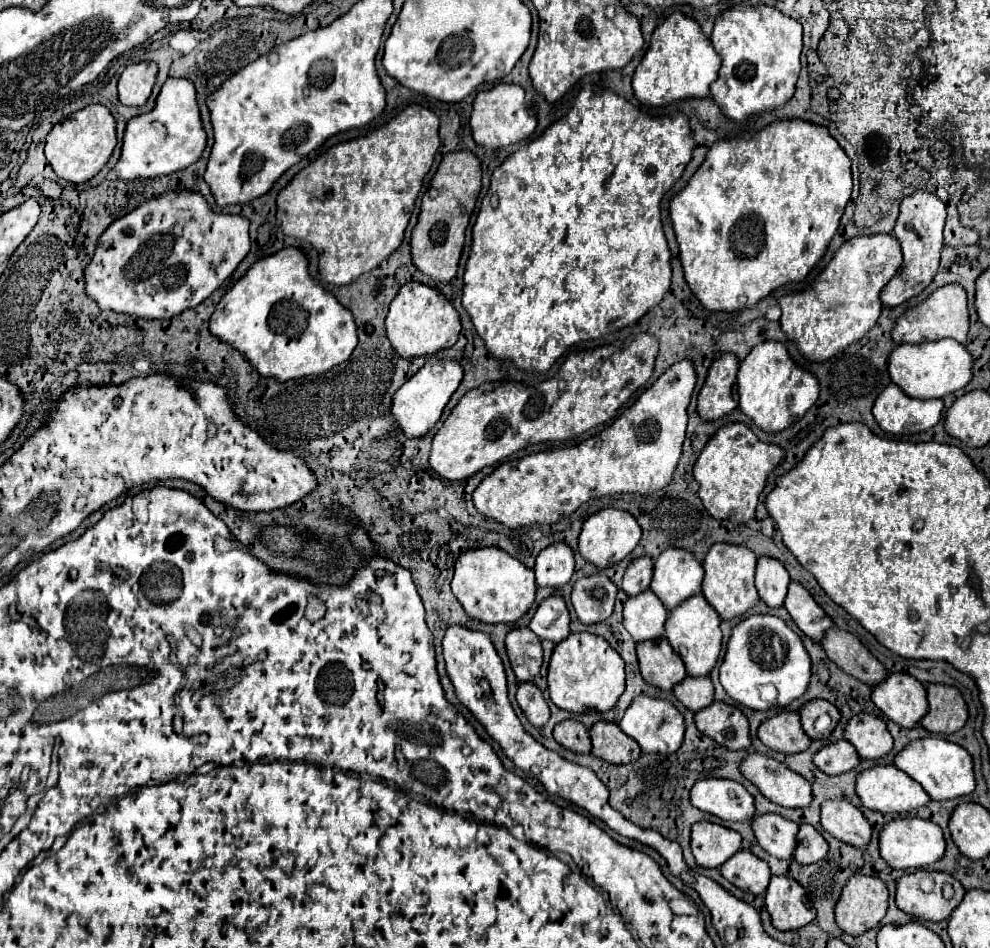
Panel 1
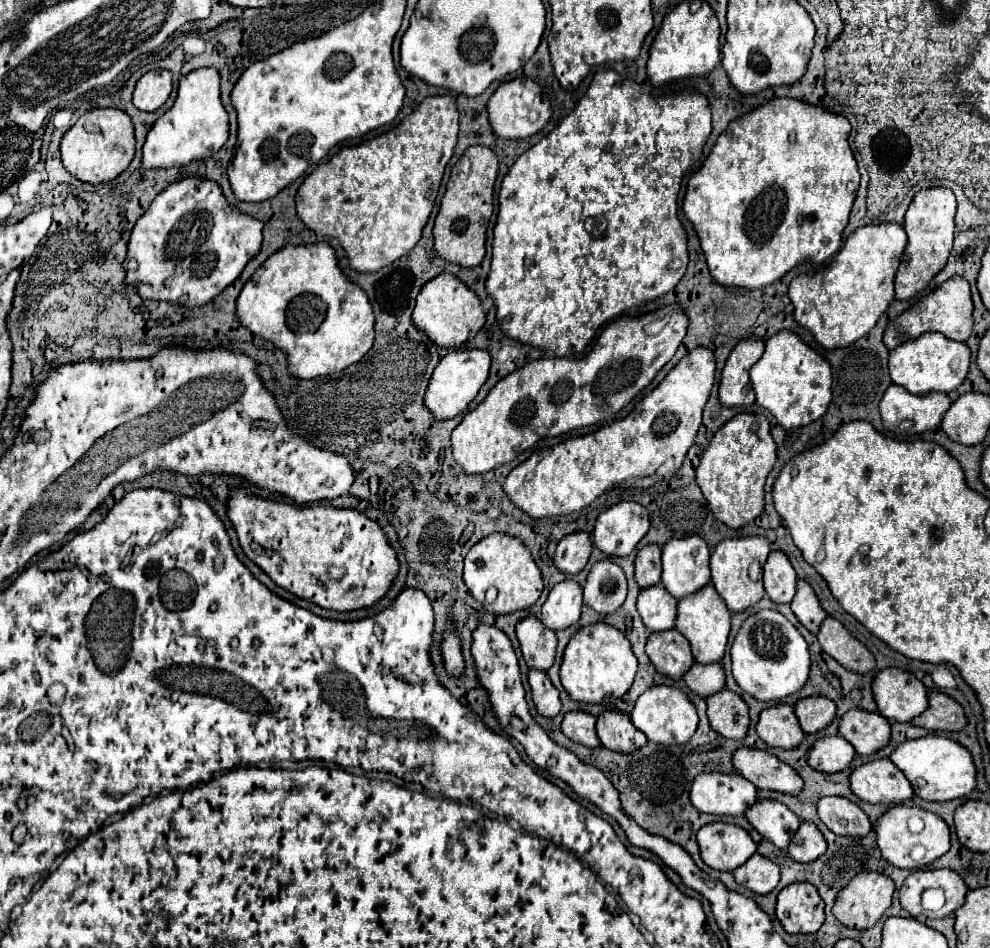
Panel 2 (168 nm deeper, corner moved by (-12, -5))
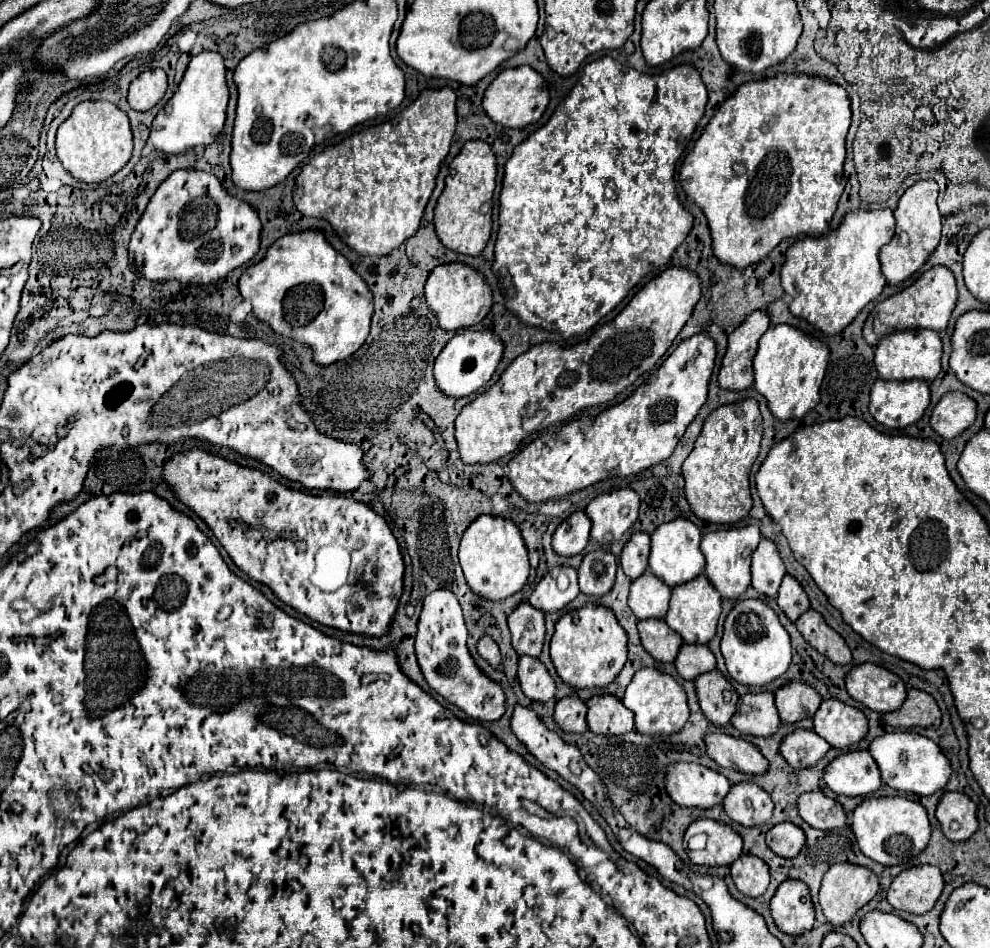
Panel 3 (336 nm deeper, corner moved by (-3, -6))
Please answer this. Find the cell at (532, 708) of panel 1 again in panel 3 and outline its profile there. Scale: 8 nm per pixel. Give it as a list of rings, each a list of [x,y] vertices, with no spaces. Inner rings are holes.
[[[520,656],[518,660],[518,680],[526,698],[534,702],[548,702],[554,698],[554,680],[546,666],[538,658]]]

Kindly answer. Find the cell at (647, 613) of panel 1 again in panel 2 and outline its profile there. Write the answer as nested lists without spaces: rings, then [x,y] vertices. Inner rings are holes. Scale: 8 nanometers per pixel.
[[[657,583],[655,587],[645,587],[637,599],[637,611],[649,631],[667,631],[675,627],[677,617],[677,599]]]

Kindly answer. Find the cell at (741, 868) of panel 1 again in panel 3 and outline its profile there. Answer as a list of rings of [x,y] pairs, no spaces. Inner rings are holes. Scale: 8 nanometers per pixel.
[[[744,854],[730,866],[730,876],[736,884],[736,888],[752,898],[758,898],[766,892],[770,884],[770,872],[766,868],[766,862],[758,856]]]

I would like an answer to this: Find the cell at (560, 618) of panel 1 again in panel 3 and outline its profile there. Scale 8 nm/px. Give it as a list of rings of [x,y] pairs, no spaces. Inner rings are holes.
[[[560,566],[560,568],[550,570],[542,578],[542,582],[538,582],[528,602],[536,610],[550,614],[550,612],[560,612],[578,594],[580,594],[580,588],[578,588],[576,570],[568,566]]]

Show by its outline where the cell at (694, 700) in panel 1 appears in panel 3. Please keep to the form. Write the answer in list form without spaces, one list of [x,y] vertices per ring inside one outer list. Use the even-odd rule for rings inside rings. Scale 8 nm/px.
[[[682,646],[676,658],[676,670],[686,680],[696,680],[700,674],[712,672],[716,668],[716,658],[708,648],[698,646]]]

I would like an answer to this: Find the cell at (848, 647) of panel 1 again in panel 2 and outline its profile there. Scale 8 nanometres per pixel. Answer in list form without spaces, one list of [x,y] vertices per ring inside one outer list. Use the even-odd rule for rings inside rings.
[[[827,617],[825,623],[821,623],[817,641],[827,655],[831,655],[849,671],[869,673],[875,669],[875,659],[869,649],[833,617]]]

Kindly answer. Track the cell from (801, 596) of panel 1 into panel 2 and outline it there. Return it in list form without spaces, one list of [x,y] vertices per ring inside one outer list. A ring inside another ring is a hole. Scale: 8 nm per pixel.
[[[797,579],[797,593],[791,601],[791,609],[793,609],[795,617],[799,619],[799,623],[803,627],[807,627],[811,633],[817,633],[819,625],[827,617],[827,613],[819,605],[819,599],[817,599],[815,591],[803,579]]]

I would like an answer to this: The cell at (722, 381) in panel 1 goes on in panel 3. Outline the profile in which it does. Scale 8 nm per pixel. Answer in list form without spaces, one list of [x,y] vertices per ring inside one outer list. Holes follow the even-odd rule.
[[[752,312],[730,336],[728,350],[722,358],[722,368],[718,374],[720,388],[724,390],[748,390],[754,380],[750,360],[758,348],[758,340],[768,330],[770,318],[766,312]]]

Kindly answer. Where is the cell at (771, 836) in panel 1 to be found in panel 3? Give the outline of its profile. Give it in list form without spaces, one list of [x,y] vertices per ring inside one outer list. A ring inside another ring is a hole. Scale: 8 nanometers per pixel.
[[[752,782],[734,784],[722,806],[734,822],[748,828],[770,824],[774,814],[774,802],[770,796]]]

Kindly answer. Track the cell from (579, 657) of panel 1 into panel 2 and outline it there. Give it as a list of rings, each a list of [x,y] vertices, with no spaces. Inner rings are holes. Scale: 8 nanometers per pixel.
[[[591,623],[573,633],[561,661],[561,683],[579,703],[613,703],[629,691],[637,673],[637,659],[629,639],[609,623]]]

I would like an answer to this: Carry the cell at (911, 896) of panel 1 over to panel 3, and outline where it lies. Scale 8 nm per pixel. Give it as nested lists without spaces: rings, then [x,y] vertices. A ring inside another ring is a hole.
[[[914,866],[892,880],[886,898],[896,910],[926,914],[934,908],[942,890],[944,878],[936,866]]]

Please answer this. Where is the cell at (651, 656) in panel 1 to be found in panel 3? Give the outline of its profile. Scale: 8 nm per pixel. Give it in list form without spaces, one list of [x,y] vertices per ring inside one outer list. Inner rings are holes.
[[[642,620],[638,622],[638,632],[644,650],[656,660],[656,662],[674,662],[680,648],[682,638],[668,628],[664,620]]]

